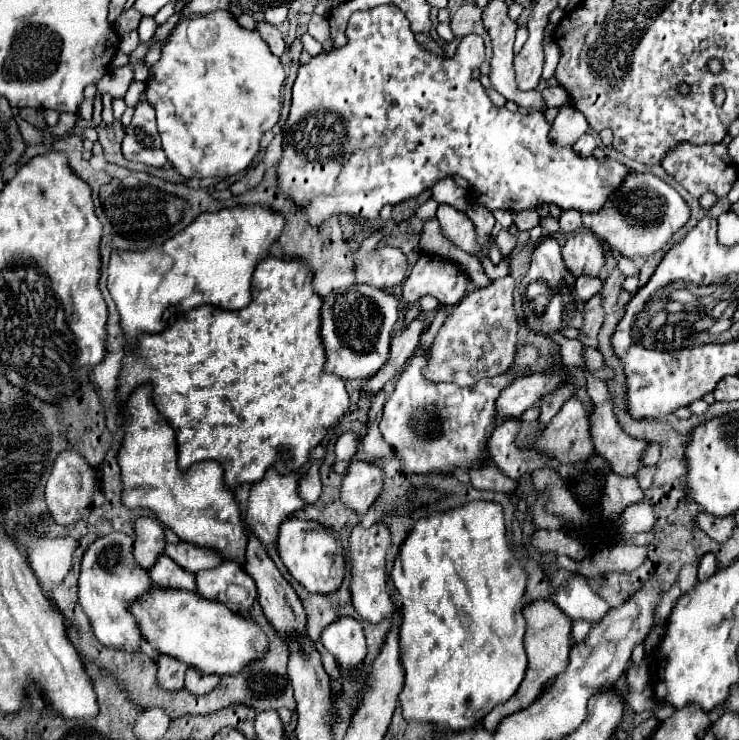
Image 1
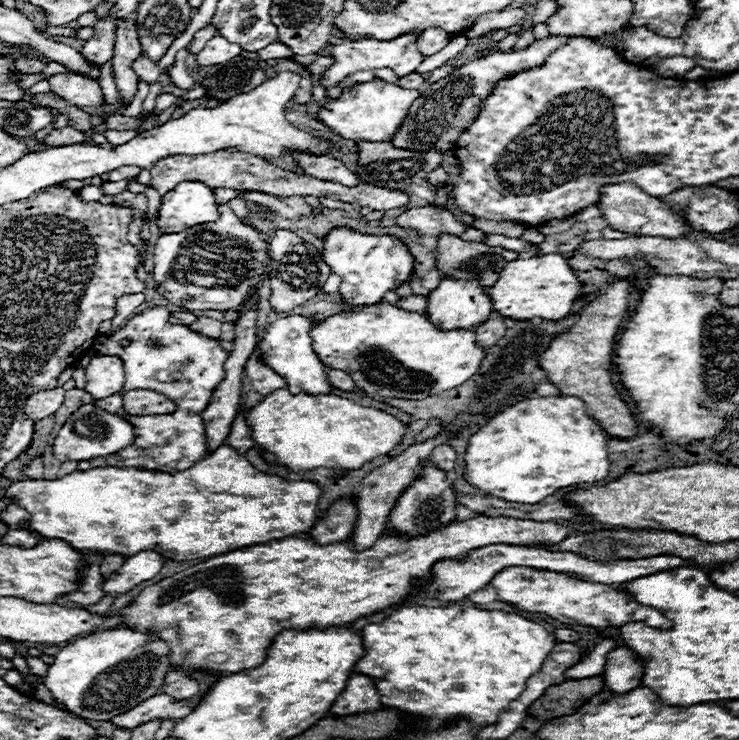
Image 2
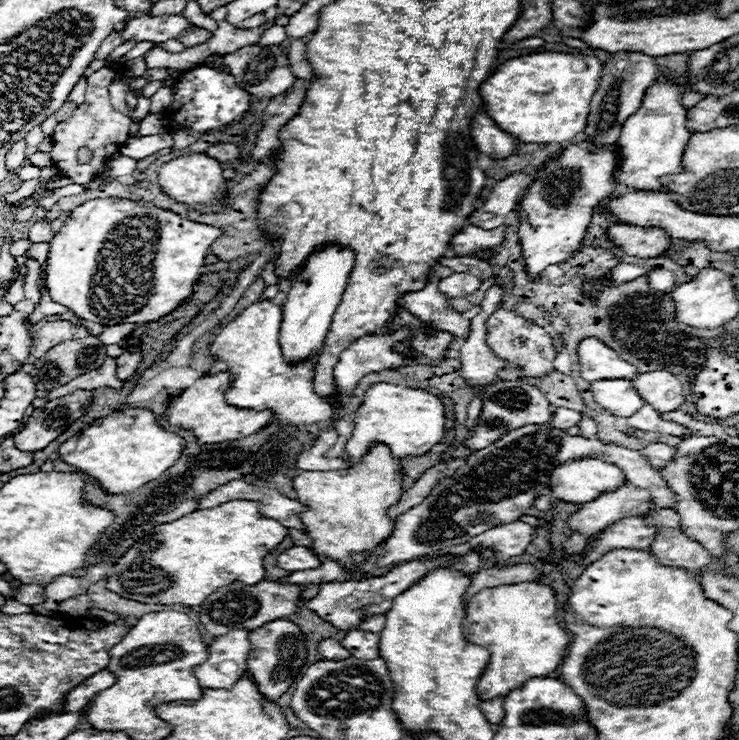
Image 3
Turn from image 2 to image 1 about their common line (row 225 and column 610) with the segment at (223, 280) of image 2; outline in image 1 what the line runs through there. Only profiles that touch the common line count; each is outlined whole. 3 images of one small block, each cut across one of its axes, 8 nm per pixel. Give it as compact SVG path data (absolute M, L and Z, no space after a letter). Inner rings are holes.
M632 172L622 184L622 190L614 194L598 214L582 214L582 226L596 232L604 242L608 242L610 250L618 254L628 258L648 258L660 250L674 236L674 232L688 222L688 218L690 208L672 186L654 174Z

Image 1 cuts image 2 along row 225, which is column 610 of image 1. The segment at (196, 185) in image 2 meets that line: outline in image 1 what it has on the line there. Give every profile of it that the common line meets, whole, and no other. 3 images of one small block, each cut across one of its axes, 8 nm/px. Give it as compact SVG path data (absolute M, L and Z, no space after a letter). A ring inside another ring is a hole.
M384 4L378 6L374 10L366 10L366 12L354 12L348 28L346 28L346 36L348 36L348 44L342 48L334 48L330 52L322 52L318 56L314 56L308 64L300 66L294 88L292 88L292 108L290 108L290 118L284 126L284 132L292 132L292 136L286 138L284 142L284 152L278 164L278 184L282 188L282 192L292 198L294 202L298 202L300 206L304 206L308 210L308 220L312 226L324 222L328 216L332 214L354 214L354 216L364 216L364 218L378 218L382 206L386 204L398 204L404 202L408 198L418 196L420 192L424 192L426 188L432 188L440 178L448 176L448 174L458 174L462 178L466 178L470 182L472 188L472 196L486 206L488 210L530 210L530 208L538 208L542 204L554 204L562 210L578 210L578 212L598 212L602 210L602 206L606 206L608 198L612 194L616 194L622 188L622 182L628 178L630 170L614 160L614 158L582 158L578 154L574 154L572 146L554 146L554 142L550 140L550 126L552 122L546 120L544 114L532 112L532 114L520 114L520 112L510 112L506 108L498 108L492 104L492 100L488 98L486 90L480 84L480 66L484 62L484 42L478 34L466 34L460 44L456 46L454 56L438 56L434 52L428 52L424 48L420 48L414 40L414 34L410 30L408 20L404 18L402 10L398 10L396 6Z

